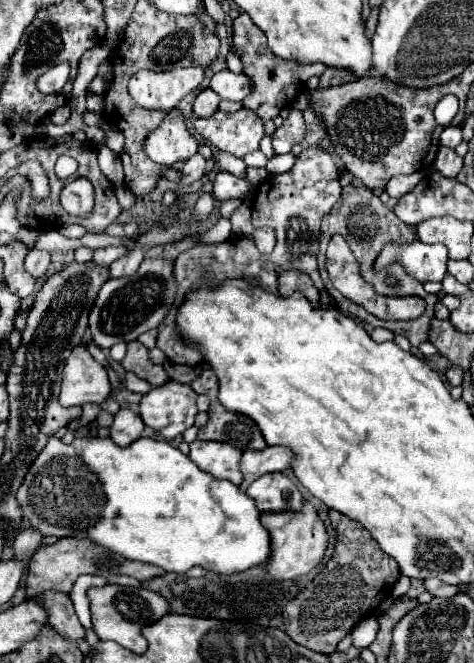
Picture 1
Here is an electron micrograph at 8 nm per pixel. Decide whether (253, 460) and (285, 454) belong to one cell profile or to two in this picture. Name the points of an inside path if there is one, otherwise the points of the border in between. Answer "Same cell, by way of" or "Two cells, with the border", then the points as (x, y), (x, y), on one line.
Same cell, by way of (278, 451)

